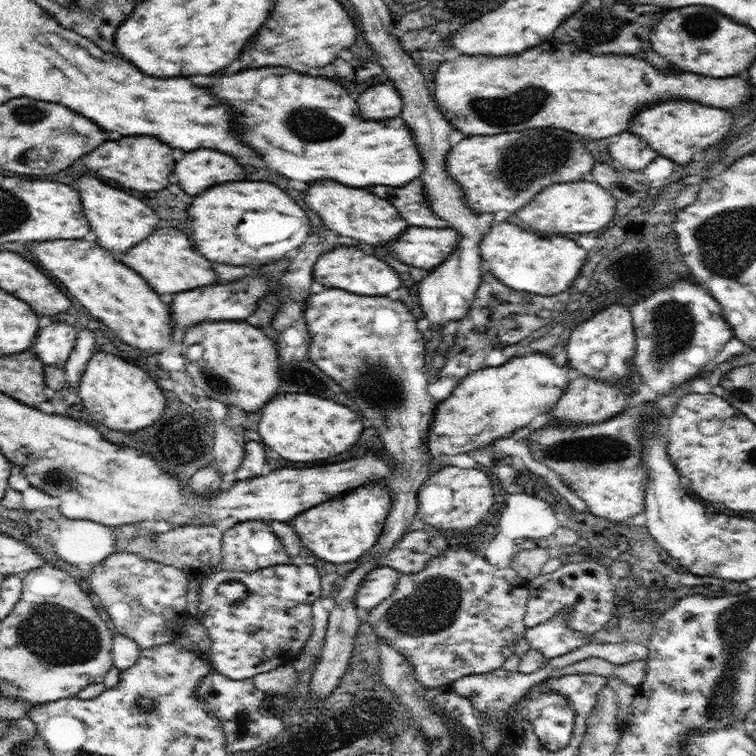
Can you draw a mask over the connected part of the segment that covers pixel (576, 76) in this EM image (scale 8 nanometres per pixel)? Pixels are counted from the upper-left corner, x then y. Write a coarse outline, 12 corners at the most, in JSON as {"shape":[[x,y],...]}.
{"shape":[[542,42],[441,61],[466,137],[556,127],[604,139],[680,98],[738,108],[750,82],[660,74]]}

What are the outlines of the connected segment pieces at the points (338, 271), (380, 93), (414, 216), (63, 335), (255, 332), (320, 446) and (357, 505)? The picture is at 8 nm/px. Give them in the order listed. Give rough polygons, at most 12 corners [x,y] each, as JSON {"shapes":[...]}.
{"shapes":[[[336,246],[314,266],[314,282],[386,296],[402,282],[380,258]],[[377,83],[357,98],[368,120],[399,116],[403,102],[392,84]],[[422,178],[379,187],[409,226],[446,228],[432,212]],[[52,322],[40,330],[34,354],[45,365],[68,360],[79,330]],[[246,321],[182,335],[198,394],[248,412],[280,386],[278,349]],[[276,396],[258,428],[292,462],[352,448],[364,430],[348,406]],[[360,486],[298,514],[292,528],[340,566],[378,542],[392,500]]]}

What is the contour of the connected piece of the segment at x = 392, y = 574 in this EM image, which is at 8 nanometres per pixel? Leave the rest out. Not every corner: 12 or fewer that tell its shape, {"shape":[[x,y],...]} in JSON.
{"shape":[[374,567],[356,591],[356,606],[371,610],[398,585],[400,572]]}

